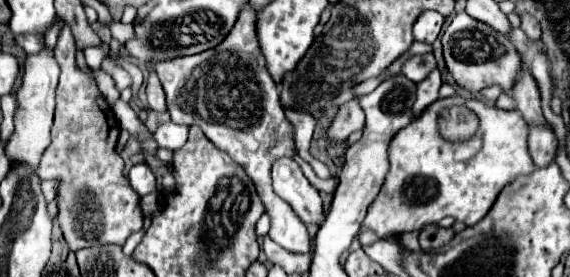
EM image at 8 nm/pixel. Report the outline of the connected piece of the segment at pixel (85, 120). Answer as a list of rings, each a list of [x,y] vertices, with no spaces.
[[[65,25],[59,33],[59,41],[55,45],[55,59],[61,67],[59,85],[55,89],[55,121],[51,129],[51,145],[45,149],[41,165],[39,165],[39,177],[41,179],[57,179],[57,207],[59,207],[59,225],[63,231],[63,237],[71,251],[103,245],[103,243],[117,243],[123,245],[125,239],[139,231],[143,227],[143,211],[139,207],[139,197],[133,193],[133,187],[129,185],[125,173],[123,173],[123,159],[117,155],[115,145],[119,137],[119,123],[115,119],[115,113],[111,111],[105,97],[99,93],[95,81],[87,77],[77,65],[75,65],[75,41],[71,35],[71,29]]]

